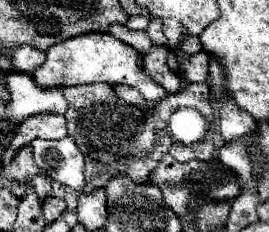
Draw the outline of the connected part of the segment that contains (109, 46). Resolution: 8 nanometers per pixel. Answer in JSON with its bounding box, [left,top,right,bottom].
[34,33,168,101]

